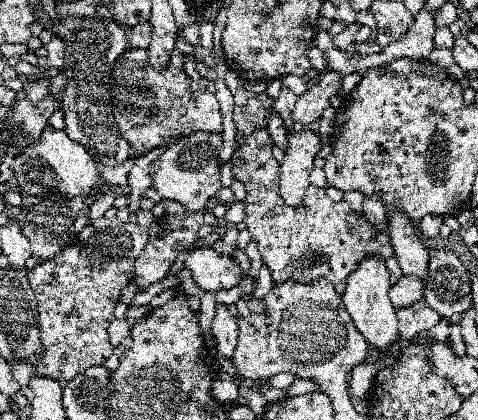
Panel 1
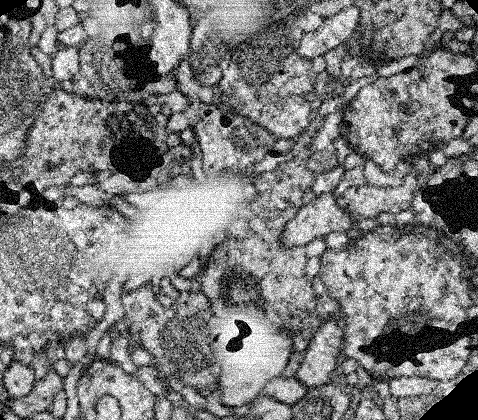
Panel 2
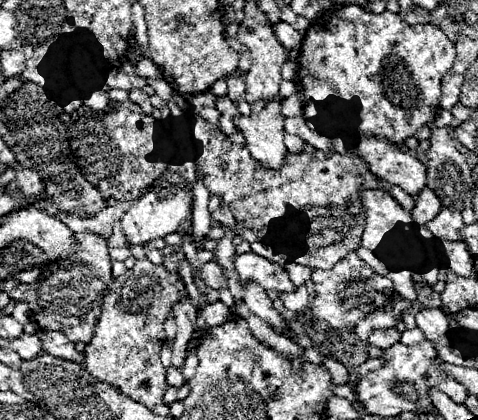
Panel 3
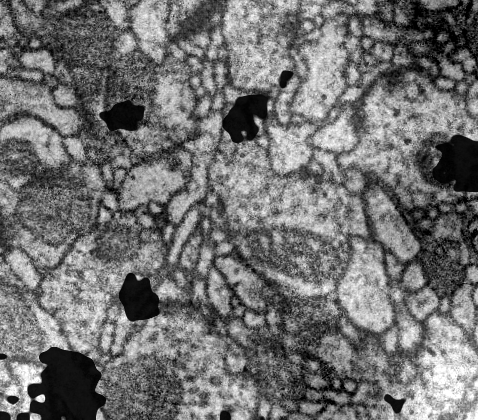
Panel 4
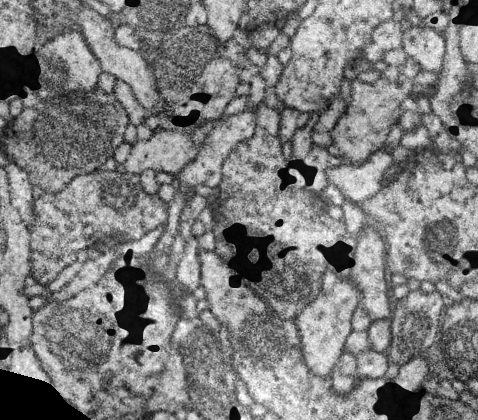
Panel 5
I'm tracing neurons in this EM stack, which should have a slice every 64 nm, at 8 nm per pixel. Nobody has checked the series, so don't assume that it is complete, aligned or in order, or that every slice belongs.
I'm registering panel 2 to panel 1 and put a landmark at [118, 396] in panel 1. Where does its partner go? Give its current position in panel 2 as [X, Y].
[18, 233]

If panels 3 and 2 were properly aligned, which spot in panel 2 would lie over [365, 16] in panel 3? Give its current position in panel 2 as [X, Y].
[458, 282]

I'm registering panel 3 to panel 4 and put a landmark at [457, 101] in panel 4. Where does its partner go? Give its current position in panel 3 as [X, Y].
[393, 21]

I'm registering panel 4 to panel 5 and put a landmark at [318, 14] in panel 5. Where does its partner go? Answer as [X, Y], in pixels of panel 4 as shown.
[235, 0]

